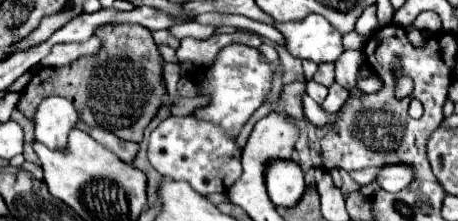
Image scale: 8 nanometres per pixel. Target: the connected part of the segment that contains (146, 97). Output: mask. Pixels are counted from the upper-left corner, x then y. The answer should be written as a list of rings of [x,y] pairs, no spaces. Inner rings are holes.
[[[106,24],[94,34],[102,41],[98,54],[82,56],[62,68],[38,70],[26,86],[26,92],[22,92],[18,110],[32,118],[40,98],[60,94],[74,104],[80,120],[90,128],[104,128],[122,140],[142,142],[144,128],[158,114],[158,108],[166,96],[162,78],[164,60],[152,40],[150,30],[140,24]]]

